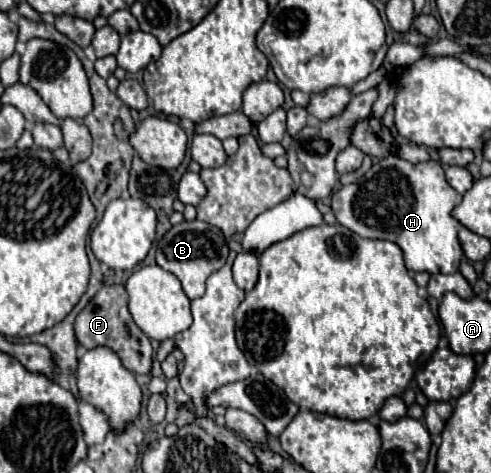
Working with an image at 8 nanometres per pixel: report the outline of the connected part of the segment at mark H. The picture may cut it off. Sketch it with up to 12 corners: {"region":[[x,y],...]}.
{"region":[[396,154],[332,196],[336,220],[390,240],[412,272],[464,258],[462,196]]}

